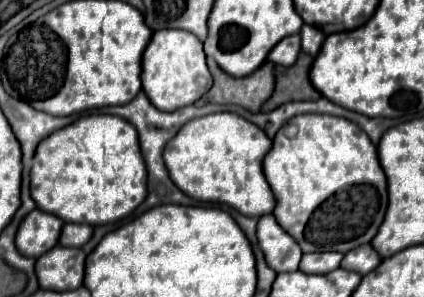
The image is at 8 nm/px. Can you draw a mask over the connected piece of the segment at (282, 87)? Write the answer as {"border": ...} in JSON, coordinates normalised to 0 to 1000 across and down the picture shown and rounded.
{"border":[[[710,175],[691,222],[653,229],[644,323],[616,357],[616,377],[634,377],[649,357],[663,357],[667,343],[686,337],[748,337],[757,316],[729,276],[733,215],[738,195],[724,195],[724,182]]]}

